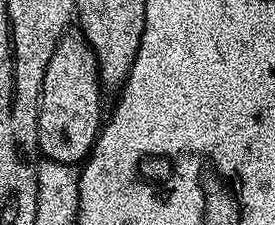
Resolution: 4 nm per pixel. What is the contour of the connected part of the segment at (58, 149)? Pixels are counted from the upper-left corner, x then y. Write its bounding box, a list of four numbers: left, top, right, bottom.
[38,28,102,165]

